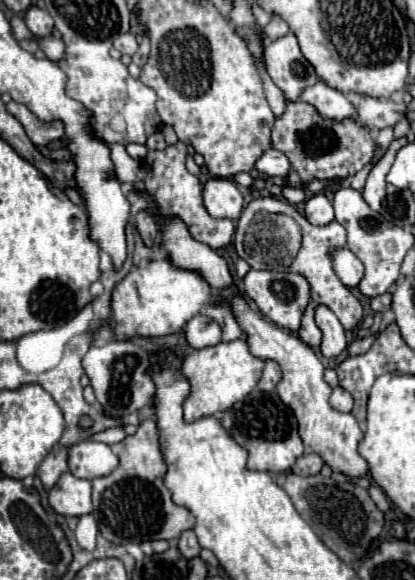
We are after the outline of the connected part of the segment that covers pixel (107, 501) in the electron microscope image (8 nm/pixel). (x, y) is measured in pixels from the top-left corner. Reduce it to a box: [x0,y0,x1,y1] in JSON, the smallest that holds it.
[92,419,194,543]

